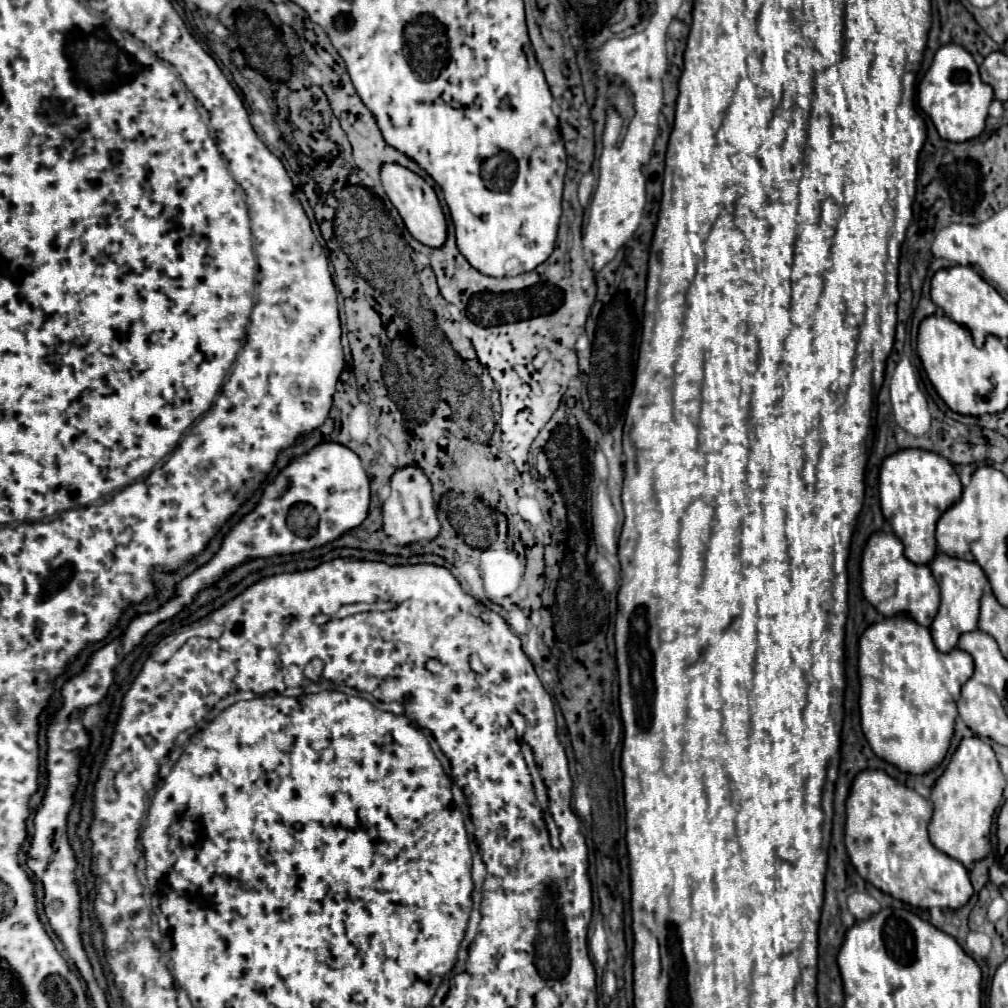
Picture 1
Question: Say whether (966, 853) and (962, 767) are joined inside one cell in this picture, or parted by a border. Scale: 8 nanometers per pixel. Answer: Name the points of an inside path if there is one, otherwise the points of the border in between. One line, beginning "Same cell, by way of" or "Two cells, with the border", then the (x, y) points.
Same cell, by way of (967, 808)

